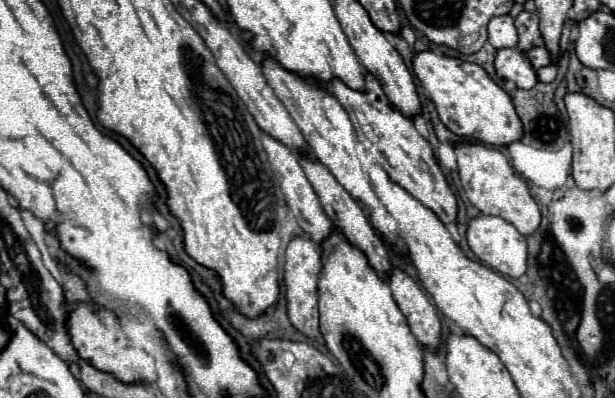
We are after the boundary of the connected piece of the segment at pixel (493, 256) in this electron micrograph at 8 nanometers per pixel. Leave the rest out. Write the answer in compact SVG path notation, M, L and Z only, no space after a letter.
M478 215L470 221L468 225L468 233L466 233L468 245L474 251L474 255L486 263L488 267L492 267L494 271L500 271L502 275L508 275L512 279L518 279L526 273L526 257L528 257L528 247L526 247L526 237L518 233L518 229L508 223L502 217L486 217L486 215Z

